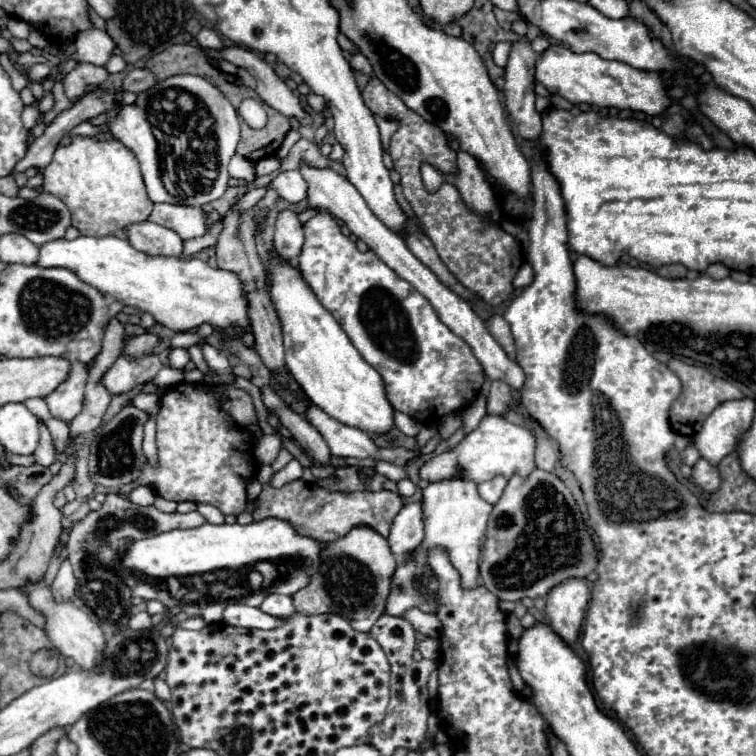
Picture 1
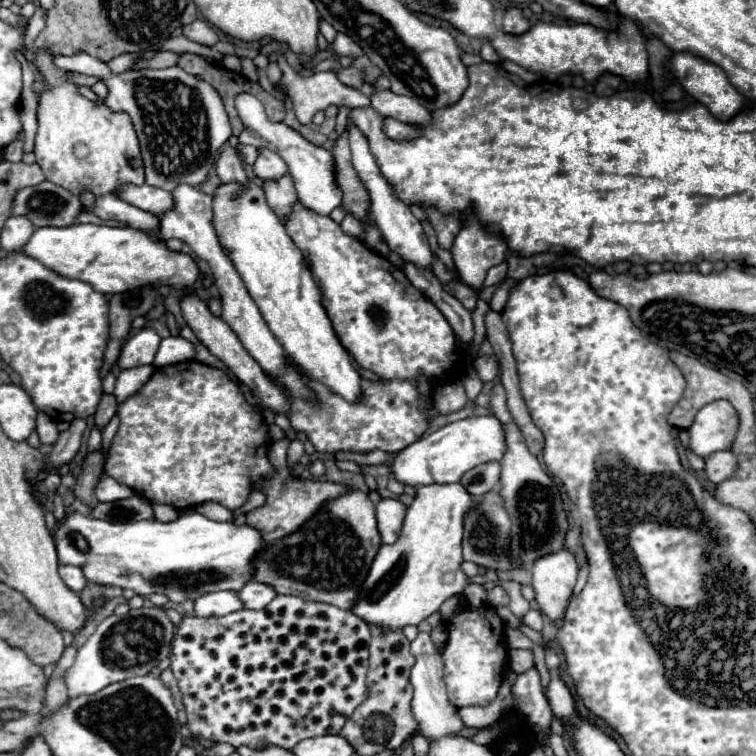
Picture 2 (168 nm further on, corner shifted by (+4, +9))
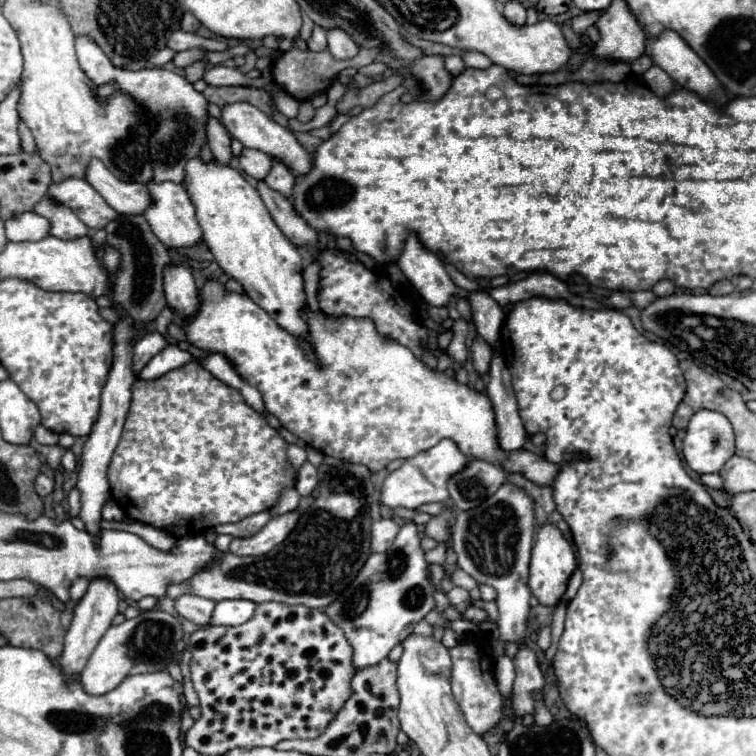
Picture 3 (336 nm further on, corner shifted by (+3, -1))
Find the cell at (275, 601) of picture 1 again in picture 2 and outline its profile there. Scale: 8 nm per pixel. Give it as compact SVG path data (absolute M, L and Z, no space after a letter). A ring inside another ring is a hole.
M252 581L238 595L240 595L242 603L246 605L246 609L264 609L278 593L276 593L276 589L272 589L272 585Z

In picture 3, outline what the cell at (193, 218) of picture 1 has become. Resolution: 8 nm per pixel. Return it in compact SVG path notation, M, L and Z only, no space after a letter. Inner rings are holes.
M99 159L89 161L85 181L121 215L139 215L151 205L151 195L145 185L117 179Z

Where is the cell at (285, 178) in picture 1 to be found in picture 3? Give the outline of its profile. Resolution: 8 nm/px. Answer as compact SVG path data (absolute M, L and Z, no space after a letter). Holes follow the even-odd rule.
M243 149L239 155L239 167L255 179L265 179L271 169L271 157L257 149Z

